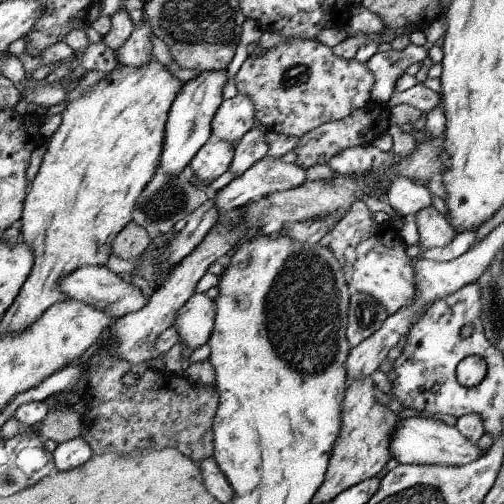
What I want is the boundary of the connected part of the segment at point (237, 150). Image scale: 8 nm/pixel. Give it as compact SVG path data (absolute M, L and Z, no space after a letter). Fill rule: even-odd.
M263 124L253 126L249 132L245 132L239 141L234 144L233 155L228 171L235 177L240 176L267 155L268 146L264 141L265 133L268 132Z

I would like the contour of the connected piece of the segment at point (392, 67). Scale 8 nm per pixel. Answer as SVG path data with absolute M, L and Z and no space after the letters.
M412 43L400 51L388 50L371 56L364 66L373 76L373 87L369 94L369 102L379 104L381 108L387 107L387 100L394 92L397 78L403 74L408 66L423 61L428 57L428 51Z

